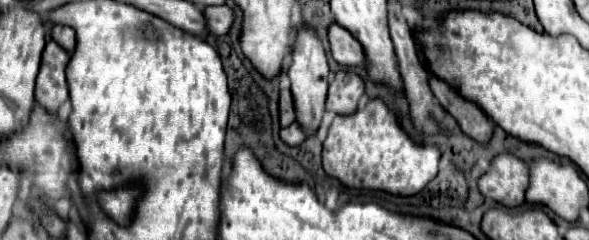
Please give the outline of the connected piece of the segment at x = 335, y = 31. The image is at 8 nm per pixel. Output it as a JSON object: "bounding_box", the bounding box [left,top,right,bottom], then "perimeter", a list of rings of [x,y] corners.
{"bounding_box":[328,24,364,66],"perimeter":[[[338,24],[328,26],[328,42],[332,58],[342,66],[362,66],[364,64],[364,50],[358,42],[352,40],[352,34]]]}

